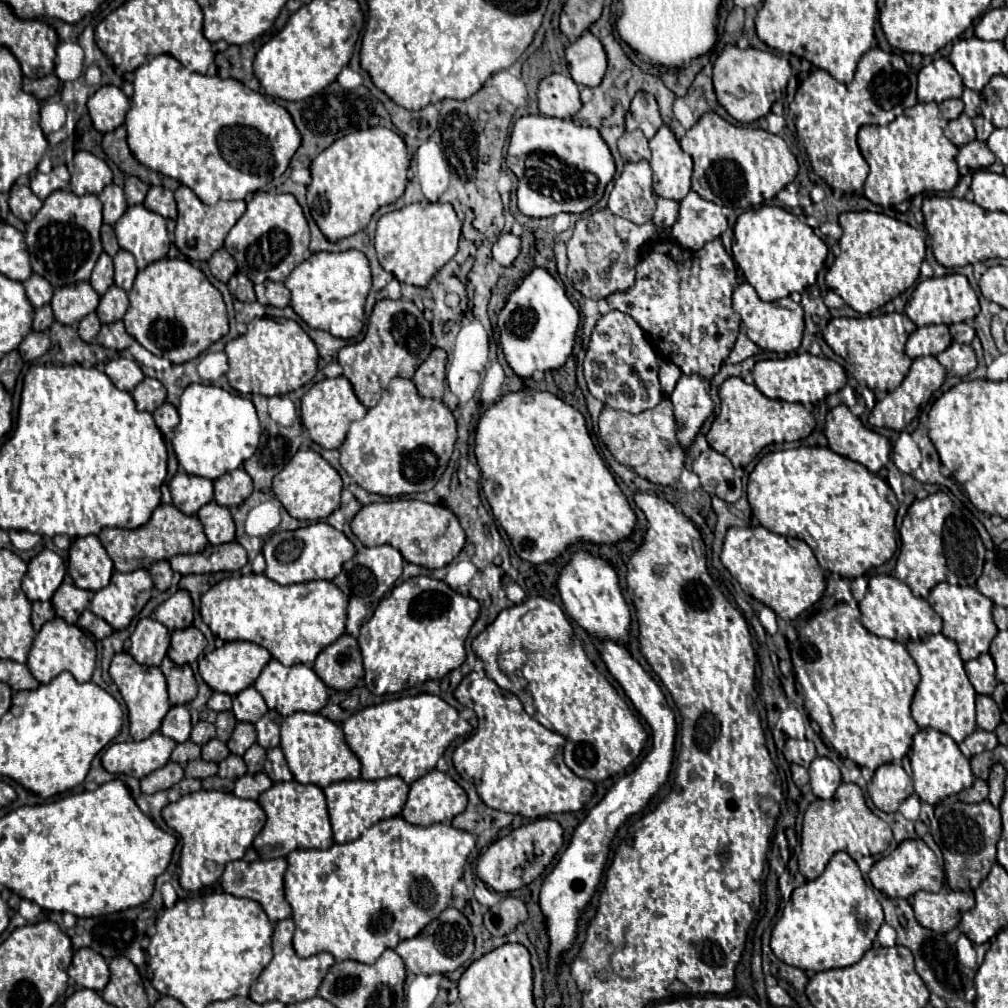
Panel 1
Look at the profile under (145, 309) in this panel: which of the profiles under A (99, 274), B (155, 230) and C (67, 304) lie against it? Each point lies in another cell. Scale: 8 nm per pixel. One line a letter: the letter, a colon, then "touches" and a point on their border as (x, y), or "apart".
A: apart
B: touches (153, 261)
C: apart

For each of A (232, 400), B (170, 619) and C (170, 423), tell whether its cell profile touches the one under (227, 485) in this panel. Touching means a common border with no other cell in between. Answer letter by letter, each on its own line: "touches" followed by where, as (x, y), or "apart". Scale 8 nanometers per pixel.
A: touches (227, 472)
B: apart
C: apart

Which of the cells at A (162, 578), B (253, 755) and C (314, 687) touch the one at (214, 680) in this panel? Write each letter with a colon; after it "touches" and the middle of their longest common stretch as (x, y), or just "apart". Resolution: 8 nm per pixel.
A: apart
B: apart
C: touches (262, 669)

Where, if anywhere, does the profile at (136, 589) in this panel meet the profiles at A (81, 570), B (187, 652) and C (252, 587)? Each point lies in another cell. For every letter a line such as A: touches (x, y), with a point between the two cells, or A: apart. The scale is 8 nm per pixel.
A: touches (107, 584)
B: apart
C: apart

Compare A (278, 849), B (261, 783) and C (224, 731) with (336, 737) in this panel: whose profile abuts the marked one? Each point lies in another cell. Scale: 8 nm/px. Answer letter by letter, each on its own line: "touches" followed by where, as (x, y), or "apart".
A: touches (308, 783)
B: apart
C: apart

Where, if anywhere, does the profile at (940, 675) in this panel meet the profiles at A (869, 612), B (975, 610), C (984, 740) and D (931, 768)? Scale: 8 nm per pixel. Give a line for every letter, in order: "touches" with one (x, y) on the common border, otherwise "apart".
A: touches (924, 637)
B: touches (956, 644)
C: touches (967, 736)
D: touches (942, 732)

